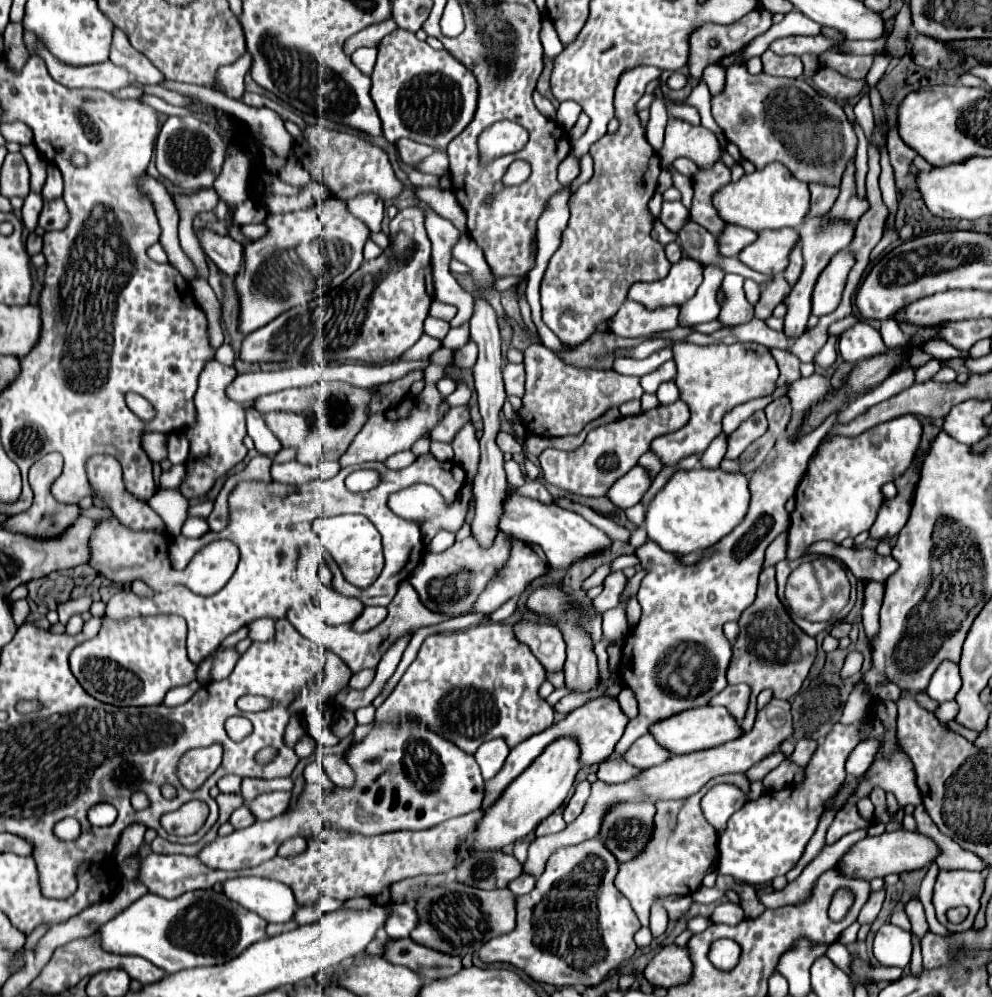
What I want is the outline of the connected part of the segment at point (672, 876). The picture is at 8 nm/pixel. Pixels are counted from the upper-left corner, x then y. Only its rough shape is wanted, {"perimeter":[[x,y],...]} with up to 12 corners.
{"perimeter":[[743,774],[659,802],[645,852],[615,886],[641,926],[657,894],[689,896],[719,864],[699,802],[715,784],[749,792]]}

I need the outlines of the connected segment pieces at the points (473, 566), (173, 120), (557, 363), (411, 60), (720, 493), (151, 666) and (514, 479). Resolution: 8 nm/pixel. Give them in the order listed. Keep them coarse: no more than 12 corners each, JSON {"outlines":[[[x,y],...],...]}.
{"outlines":[[[511,536],[425,554],[409,582],[433,612],[465,614],[501,572]],[[169,116],[157,136],[159,174],[211,188],[225,140],[195,116]],[[525,350],[521,414],[537,436],[579,434],[643,396],[637,376]],[[401,28],[371,98],[391,144],[445,150],[473,120],[477,78]],[[677,472],[645,530],[665,552],[703,552],[747,516],[749,480]],[[181,616],[109,620],[69,656],[87,694],[161,704],[195,680]],[[515,460],[504,462],[507,482],[521,486],[525,472]]]}

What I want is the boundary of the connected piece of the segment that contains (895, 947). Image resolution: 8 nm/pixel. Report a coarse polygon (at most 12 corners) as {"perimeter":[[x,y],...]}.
{"perimeter":[[887,922],[875,936],[873,954],[883,966],[905,968],[911,932]]}

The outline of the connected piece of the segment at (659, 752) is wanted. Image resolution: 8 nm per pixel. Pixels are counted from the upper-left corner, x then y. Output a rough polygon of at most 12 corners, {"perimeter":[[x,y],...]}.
{"perimeter":[[645,734],[623,754],[637,768],[669,760],[673,752],[661,748],[653,734]]}

